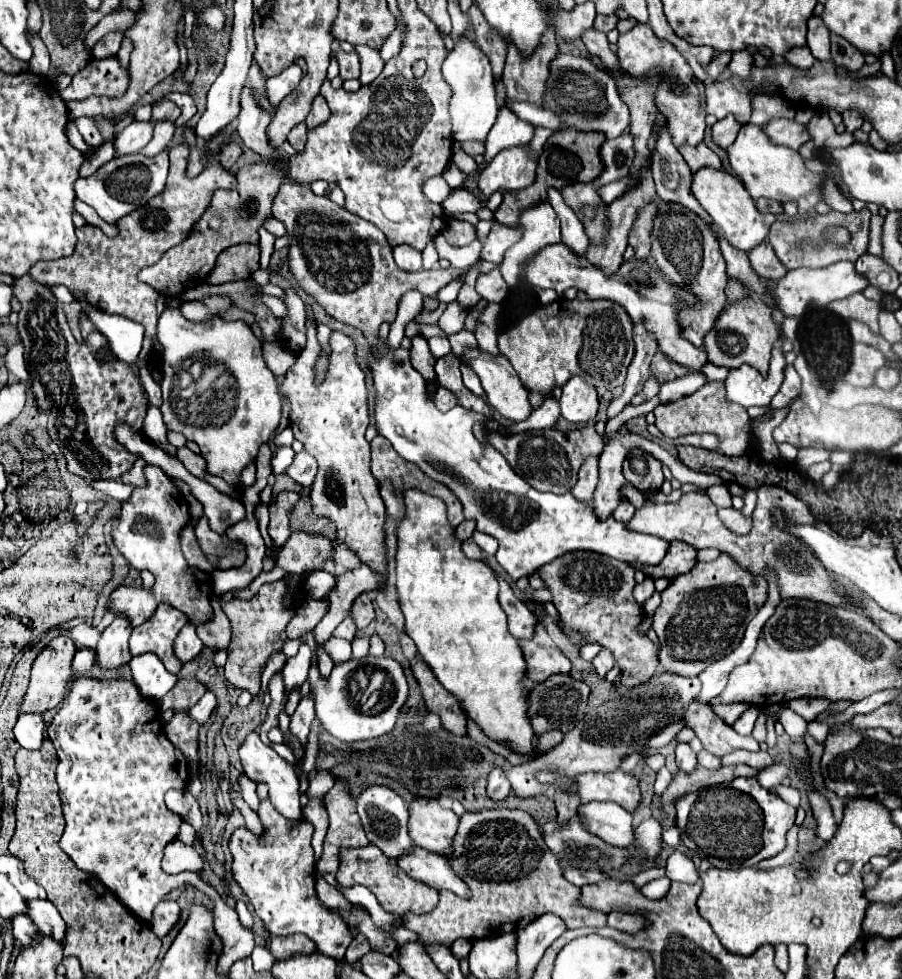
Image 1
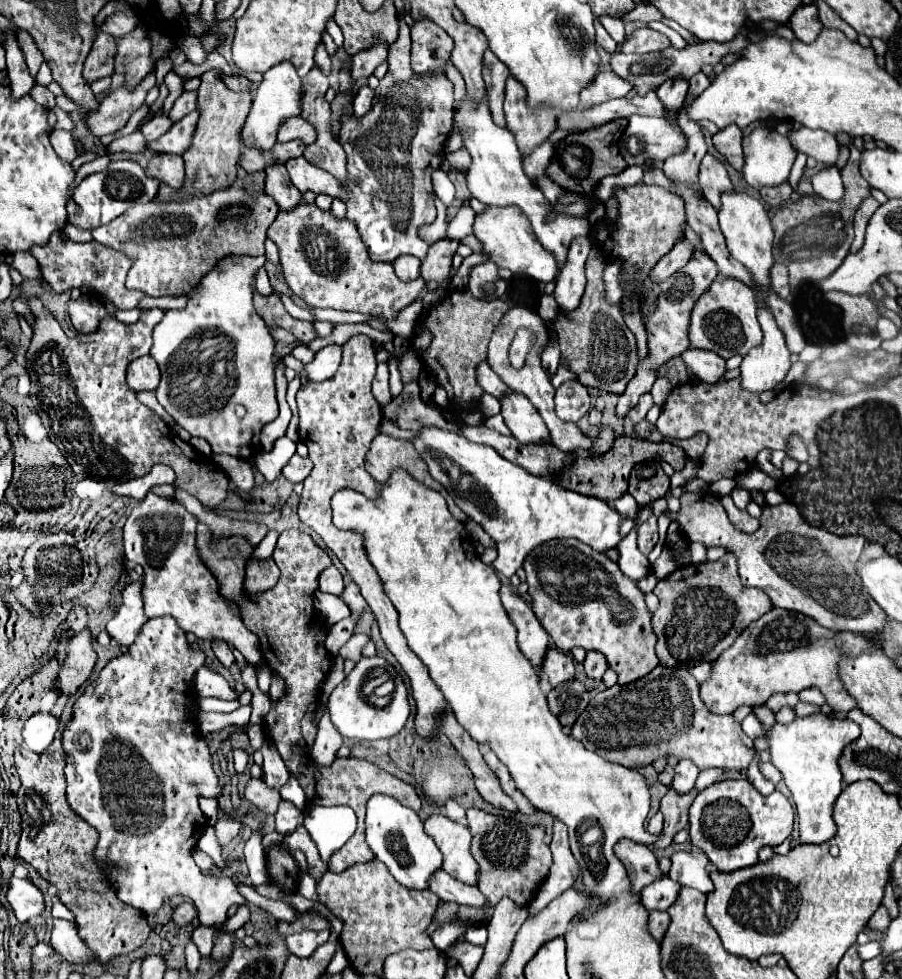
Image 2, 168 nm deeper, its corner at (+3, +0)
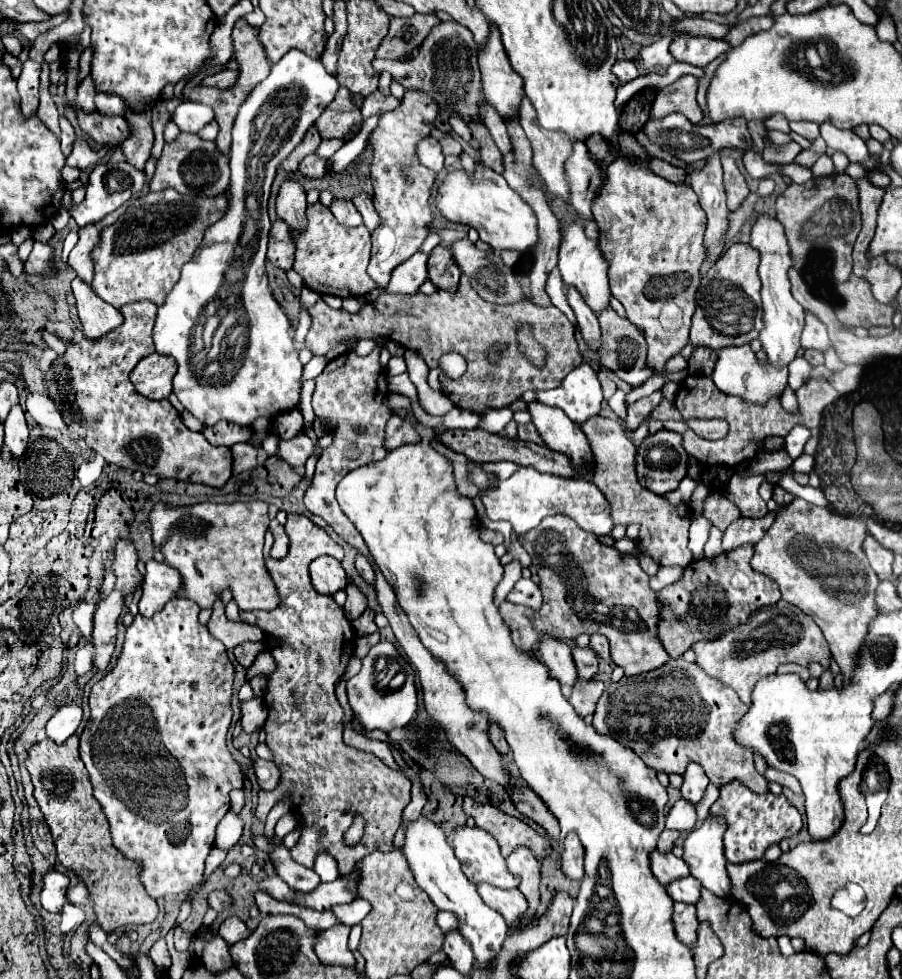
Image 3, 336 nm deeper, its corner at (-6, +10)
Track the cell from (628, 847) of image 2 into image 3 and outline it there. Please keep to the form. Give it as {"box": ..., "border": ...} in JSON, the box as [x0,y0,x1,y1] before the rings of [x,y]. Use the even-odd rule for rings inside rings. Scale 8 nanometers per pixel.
{"box":[650,850,690,886],"border":[[[654,850],[650,860],[652,860],[652,872],[654,872],[656,880],[662,886],[668,886],[670,882],[674,882],[674,880],[684,878],[684,876],[690,874],[688,864],[682,858],[676,858],[672,852],[660,854],[658,850]]]}

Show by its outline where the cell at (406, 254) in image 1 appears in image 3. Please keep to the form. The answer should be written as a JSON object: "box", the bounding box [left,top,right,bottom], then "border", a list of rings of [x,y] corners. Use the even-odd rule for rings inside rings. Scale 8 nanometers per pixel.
{"box":[366,252,428,302],"border":[[[416,252],[412,258],[408,258],[406,262],[402,262],[400,266],[396,266],[396,270],[392,272],[390,284],[384,290],[374,289],[366,295],[368,302],[376,301],[376,298],[383,292],[404,292],[404,294],[416,294],[418,288],[428,280],[426,274],[426,262],[428,256],[422,252]]]}

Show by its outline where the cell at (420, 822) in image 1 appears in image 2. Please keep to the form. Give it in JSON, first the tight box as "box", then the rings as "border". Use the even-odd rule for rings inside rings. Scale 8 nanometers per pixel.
{"box":[423,814,479,886],"border":[[[431,814],[423,822],[423,826],[443,854],[443,870],[453,878],[475,886],[479,866],[469,852],[469,844],[471,844],[469,828],[461,826],[459,822],[443,814]]]}

